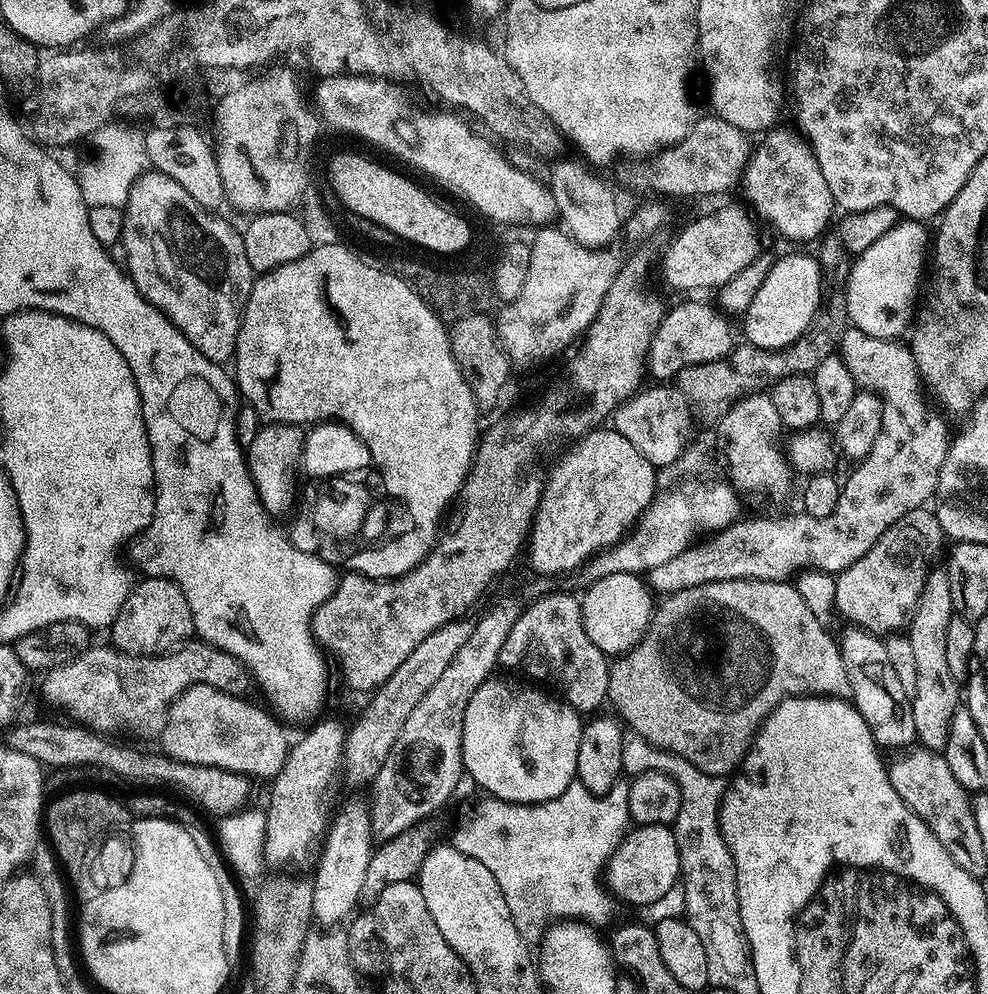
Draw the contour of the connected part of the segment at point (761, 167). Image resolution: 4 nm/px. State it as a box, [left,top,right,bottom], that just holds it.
[742,131,834,241]

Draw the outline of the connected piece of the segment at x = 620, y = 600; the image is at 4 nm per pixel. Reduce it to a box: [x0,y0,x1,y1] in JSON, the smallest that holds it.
[580,573,654,658]

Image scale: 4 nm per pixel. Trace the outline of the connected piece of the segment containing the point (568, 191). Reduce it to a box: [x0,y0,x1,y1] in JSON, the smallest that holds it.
[546,159,622,249]

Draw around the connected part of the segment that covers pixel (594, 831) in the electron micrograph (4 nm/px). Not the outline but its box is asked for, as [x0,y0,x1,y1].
[450,778,630,942]

